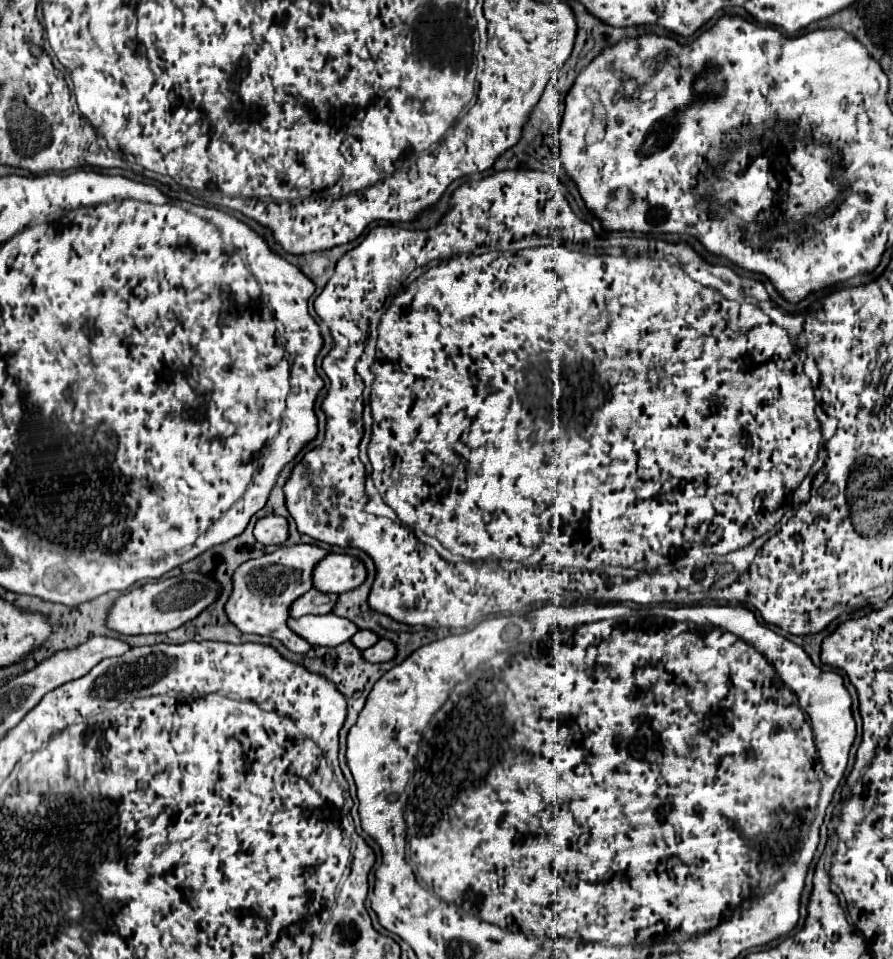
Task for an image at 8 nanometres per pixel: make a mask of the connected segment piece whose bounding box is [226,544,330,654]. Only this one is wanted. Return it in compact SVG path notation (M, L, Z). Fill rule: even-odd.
M296 544L282 546L276 552L244 562L240 570L234 572L234 592L226 604L230 622L240 632L278 638L292 652L308 652L310 644L288 626L290 606L292 602L296 602L296 598L312 590L312 570L316 568L316 562L320 562L320 558L326 558L328 554L328 550L316 544Z

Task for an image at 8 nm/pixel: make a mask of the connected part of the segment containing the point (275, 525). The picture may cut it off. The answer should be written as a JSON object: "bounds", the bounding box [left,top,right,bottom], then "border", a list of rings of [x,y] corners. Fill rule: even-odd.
{"bounds":[254,516,288,544],"border":[[[266,516],[256,522],[254,536],[260,544],[284,544],[288,540],[288,520],[282,516]]]}

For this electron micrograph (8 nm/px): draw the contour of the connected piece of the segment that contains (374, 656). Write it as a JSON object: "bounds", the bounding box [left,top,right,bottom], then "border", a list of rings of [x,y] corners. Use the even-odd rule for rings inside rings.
{"bounds":[362,640,396,662],"border":[[[378,640],[374,646],[366,648],[362,652],[362,656],[368,662],[390,662],[396,656],[396,644],[388,642],[388,640]]]}

